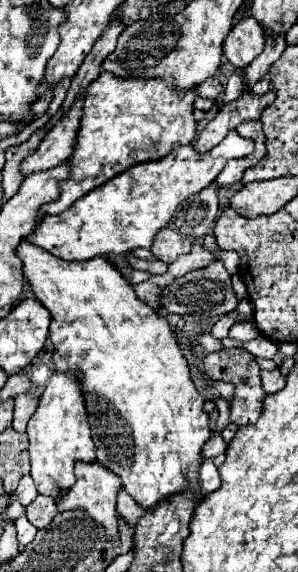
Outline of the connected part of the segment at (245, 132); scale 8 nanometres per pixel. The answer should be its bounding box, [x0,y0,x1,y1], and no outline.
[236,122,266,156]

